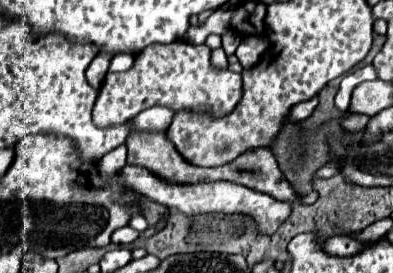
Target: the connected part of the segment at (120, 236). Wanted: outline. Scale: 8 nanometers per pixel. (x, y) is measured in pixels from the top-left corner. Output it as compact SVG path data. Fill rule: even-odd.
M124 226L124 228L118 228L118 230L112 234L112 242L114 242L114 244L132 244L138 236L140 236L140 232L136 232L136 230L130 228L130 226Z

